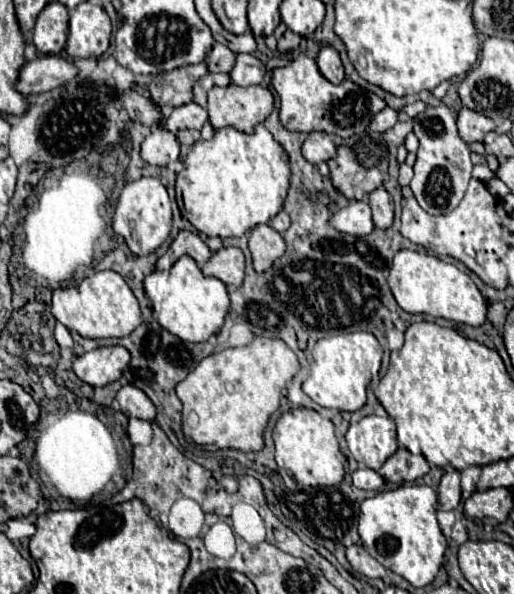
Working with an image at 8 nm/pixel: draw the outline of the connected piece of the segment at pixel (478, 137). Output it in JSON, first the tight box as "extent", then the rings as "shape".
{"extent":[457,108,495,144],"shape":[[[461,108],[457,114],[457,128],[461,138],[471,144],[471,142],[481,142],[487,132],[495,130],[495,122],[479,112],[473,112],[469,108]]]}

